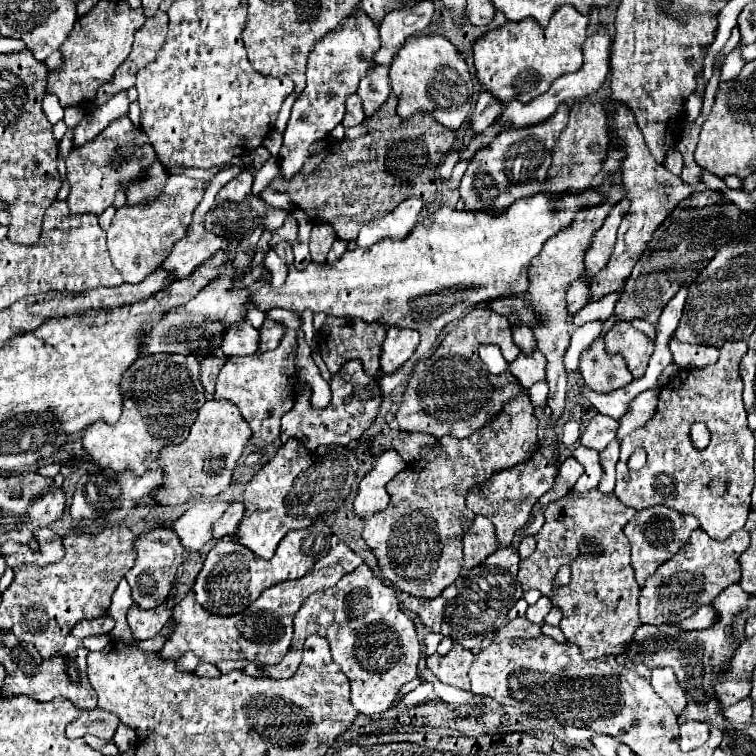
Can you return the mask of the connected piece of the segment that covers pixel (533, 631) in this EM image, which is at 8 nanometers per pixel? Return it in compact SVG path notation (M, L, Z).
M517 617L513 621L509 621L501 631L501 637L505 639L533 639L541 635L541 627L535 623L529 623L525 617Z

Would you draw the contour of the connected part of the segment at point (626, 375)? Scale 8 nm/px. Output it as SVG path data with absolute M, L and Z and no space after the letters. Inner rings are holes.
M601 335L589 345L589 349L581 353L579 371L583 381L599 393L621 389L629 385L633 379L621 355L607 355Z

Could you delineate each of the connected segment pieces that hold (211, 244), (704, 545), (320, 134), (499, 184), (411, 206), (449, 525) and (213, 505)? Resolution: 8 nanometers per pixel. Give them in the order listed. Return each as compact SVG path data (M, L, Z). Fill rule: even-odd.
M199 207L193 215L193 225L185 239L181 239L171 255L163 261L163 267L171 273L175 273L177 279L183 279L191 275L199 265L203 265L207 259L211 259L217 251L225 251L225 238L219 237L209 231L205 231L203 217L199 213Z
M657 505L637 511L623 531L631 543L631 567L637 583L641 585L651 575L651 579L643 583L639 595L639 617L643 623L677 625L691 617L699 607L709 605L725 587L739 583L741 579L739 557L749 547L749 531L745 529L735 531L725 541L715 541L699 529L699 521L693 515L683 515L675 509Z
M363 9L355 11L355 15L343 19L331 35L325 35L315 43L309 59L307 59L307 87L297 97L287 129L285 141L279 151L279 165L285 179L291 179L303 163L309 159L309 145L325 139L345 115L345 101L357 91L359 79L367 73L373 63L373 55L379 49L379 29L373 19L367 17Z
M561 103L555 115L551 115L551 119L547 119L545 123L519 129L505 129L491 141L491 145L477 151L459 187L463 209L493 211L497 215L499 211L505 211L511 203L515 203L515 199L523 199L527 195L535 195L535 191L543 191L543 181L551 165L553 145L561 135L563 127L567 125L567 121L569 121L569 105Z
M409 197L403 203L399 203L391 213L387 213L381 219L369 221L363 225L359 237L357 237L357 247L361 249L369 249L371 245L375 245L381 239L405 239L407 233L411 231L411 227L417 223L417 217L423 209L423 201Z
M523 389L515 399L505 403L503 411L495 415L491 423L485 423L479 431L473 431L465 439L443 437L439 447L435 451L429 451L423 461L395 475L387 483L387 493L391 497L389 507L367 519L363 529L363 539L367 547L373 551L373 555L377 557L383 579L403 593L409 593L413 597L425 597L425 599L433 599L441 595L445 587L453 585L461 573L461 563L463 563L461 539L475 519L475 515L465 507L465 497L469 489L485 483L493 473L501 469L523 463L535 449L537 449L537 419L533 417L533 405L529 401L529 393L527 389Z
M199 501L171 523L171 529L187 551L199 551L207 541L211 541L211 527L227 507L229 503L225 501Z

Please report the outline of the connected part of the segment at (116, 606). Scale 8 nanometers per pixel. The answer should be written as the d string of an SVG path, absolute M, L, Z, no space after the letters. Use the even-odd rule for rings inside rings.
M121 579L115 595L113 595L113 601L111 601L111 607L109 607L109 615L115 619L115 629L113 631L123 631L123 635L129 631L129 625L127 625L127 609L133 605L133 599L131 599L131 587L125 579Z

